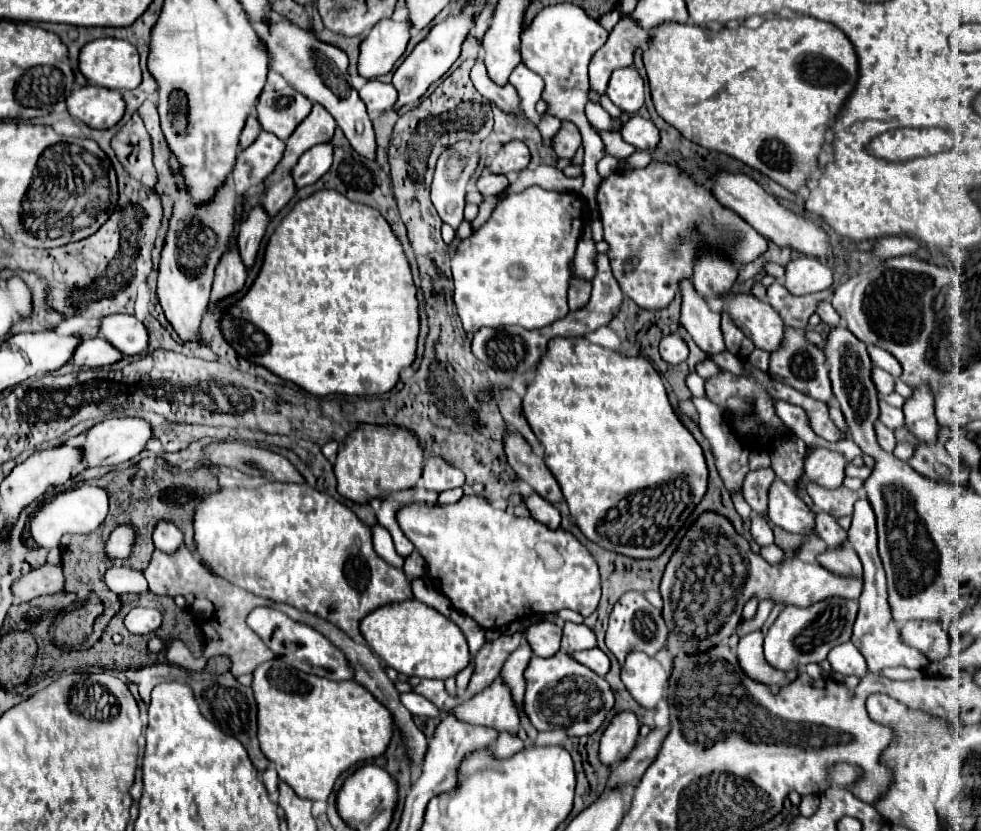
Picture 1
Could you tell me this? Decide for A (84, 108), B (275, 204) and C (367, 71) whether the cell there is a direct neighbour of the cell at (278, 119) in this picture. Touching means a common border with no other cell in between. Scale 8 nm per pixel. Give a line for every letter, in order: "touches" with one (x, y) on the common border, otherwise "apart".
A: apart
B: apart
C: apart

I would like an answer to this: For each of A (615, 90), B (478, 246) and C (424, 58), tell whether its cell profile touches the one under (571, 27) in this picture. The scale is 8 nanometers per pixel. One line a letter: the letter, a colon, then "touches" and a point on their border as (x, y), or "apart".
A: apart
B: touches (585, 203)
C: apart

